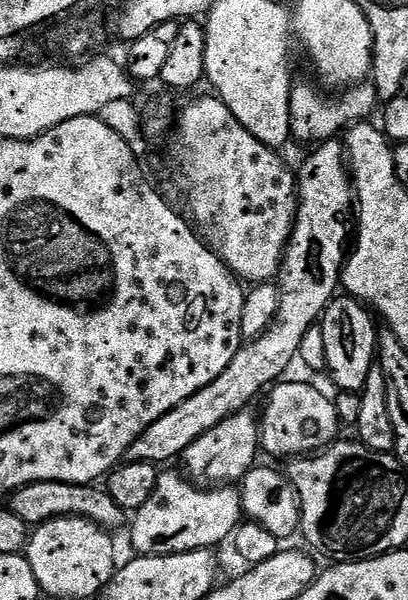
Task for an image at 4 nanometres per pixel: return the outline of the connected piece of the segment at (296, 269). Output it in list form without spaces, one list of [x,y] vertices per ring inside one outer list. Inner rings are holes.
[[[341,141],[323,142],[315,145],[311,150],[314,151],[303,160],[302,167],[297,167],[296,170],[298,211],[294,217],[294,230],[290,234],[290,240],[286,244],[286,253],[282,255],[282,264],[278,267],[276,275],[278,288],[276,316],[271,320],[270,326],[265,332],[242,344],[246,346],[239,345],[235,349],[228,368],[224,368],[224,372],[220,372],[220,376],[216,376],[216,380],[212,380],[212,384],[200,388],[200,392],[196,392],[192,396],[188,396],[188,400],[176,404],[176,408],[164,412],[164,416],[160,416],[160,420],[148,424],[148,428],[144,428],[144,432],[140,432],[137,440],[126,450],[125,457],[129,461],[163,464],[162,462],[172,461],[177,454],[178,457],[185,455],[186,449],[200,436],[204,436],[204,432],[218,426],[228,416],[245,409],[246,402],[256,394],[261,395],[267,388],[273,387],[285,375],[282,373],[289,368],[290,361],[298,358],[298,349],[308,328],[321,319],[324,308],[330,303],[330,299],[335,297],[340,286],[342,267],[348,257],[348,247],[351,245],[352,235],[356,230],[354,183],[348,173],[348,159]]]

